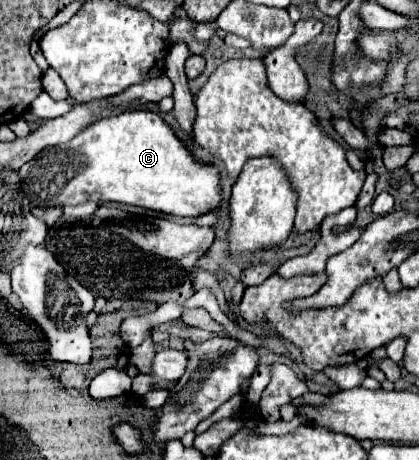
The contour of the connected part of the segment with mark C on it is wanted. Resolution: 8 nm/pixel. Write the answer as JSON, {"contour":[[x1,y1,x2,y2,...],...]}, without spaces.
{"contour":[[125,110,95,120,71,142,57,148,81,156,39,154,19,170,23,192,35,206,67,206,87,200,121,202,191,218,221,206,223,196,219,170,201,164,175,130,151,110]]}

